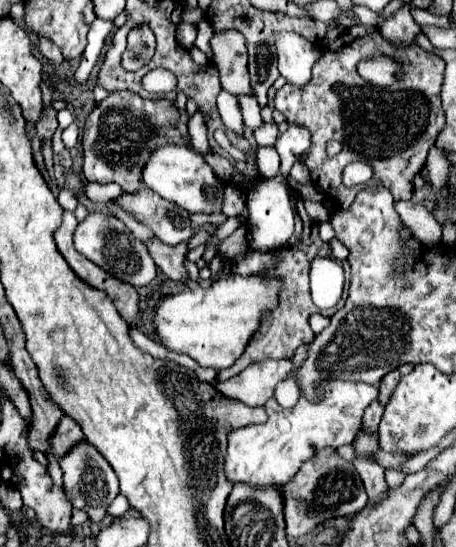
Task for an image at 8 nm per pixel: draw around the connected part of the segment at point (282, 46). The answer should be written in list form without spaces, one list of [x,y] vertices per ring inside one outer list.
[[[281,32],[277,34],[277,52],[279,52],[279,72],[293,86],[305,86],[311,80],[311,68],[319,60],[319,46],[307,42],[299,34]]]

